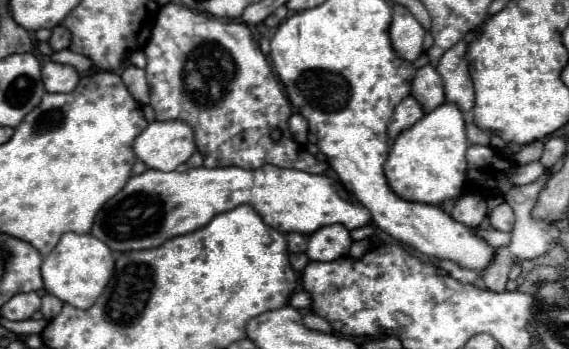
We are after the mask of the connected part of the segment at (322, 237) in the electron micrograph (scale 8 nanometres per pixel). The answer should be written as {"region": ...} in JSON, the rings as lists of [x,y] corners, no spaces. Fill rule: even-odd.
{"region":[[[329,225],[321,227],[309,237],[307,257],[311,261],[333,261],[345,257],[351,247],[349,231],[343,225]]]}

